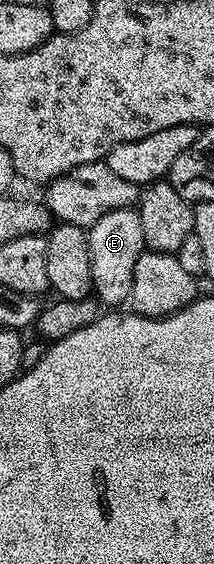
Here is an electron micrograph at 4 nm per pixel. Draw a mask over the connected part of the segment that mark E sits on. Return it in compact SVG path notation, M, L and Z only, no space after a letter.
M137 209L117 210L108 212L108 216L100 216L100 220L96 220L96 224L89 227L88 237L90 240L88 252L94 285L93 297L106 308L121 307L118 306L121 302L129 303L132 292L132 272L146 244Z

